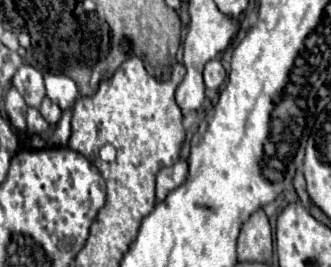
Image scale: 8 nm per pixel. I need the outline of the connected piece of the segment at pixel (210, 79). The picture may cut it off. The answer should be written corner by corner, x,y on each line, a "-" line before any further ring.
218,58
210,60
204,66
204,84
206,84
206,88
220,88
224,78
226,78
226,72
224,72
224,68
222,68

